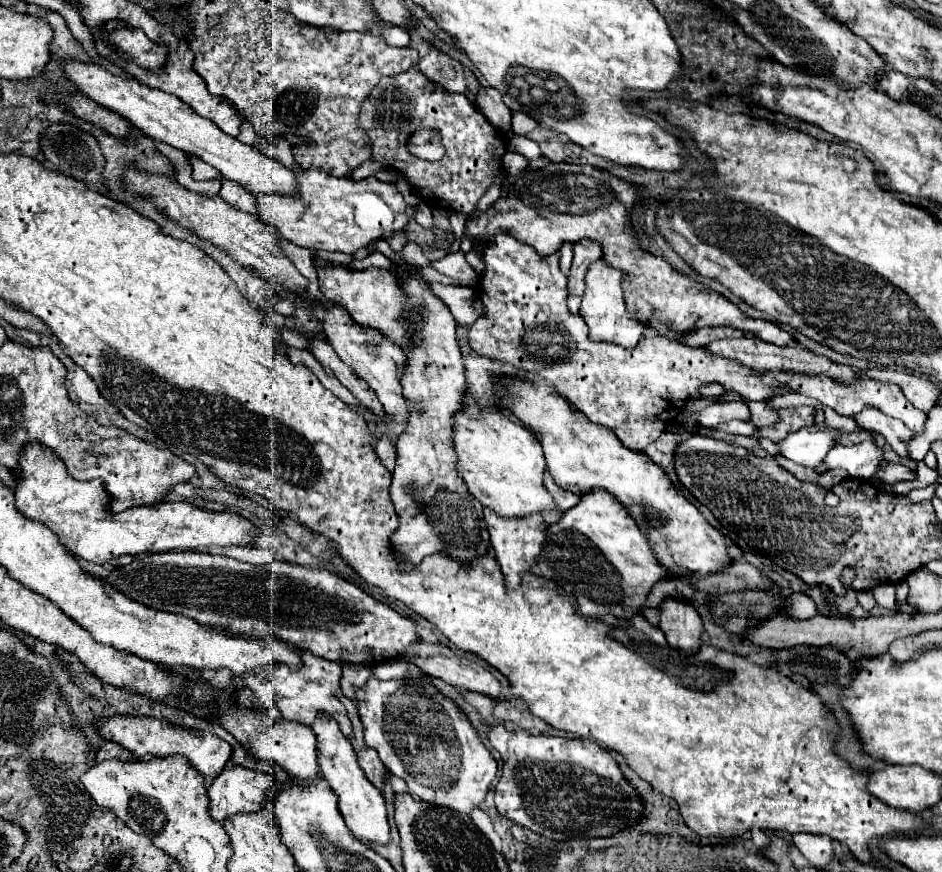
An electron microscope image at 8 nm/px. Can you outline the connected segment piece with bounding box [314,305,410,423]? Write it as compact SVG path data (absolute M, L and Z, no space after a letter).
M316 305L314 315L322 321L322 331L326 333L326 337L328 337L330 345L334 347L334 351L338 353L338 357L346 365L350 365L356 371L356 375L360 379L364 379L376 391L386 413L396 423L406 423L410 419L410 401L404 397L402 381L400 381L400 377L404 377L404 373L406 373L406 353L398 345L390 343L380 331L360 327L358 323L354 323L354 319L348 315L348 311L338 305L334 305L328 311L322 305Z

